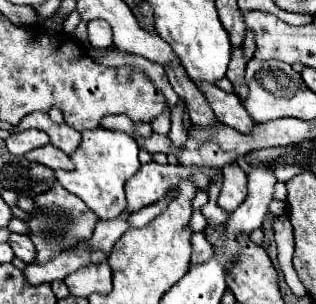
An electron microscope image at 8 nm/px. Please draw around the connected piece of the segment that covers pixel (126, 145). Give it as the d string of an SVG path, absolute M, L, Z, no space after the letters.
M94 129L94 131L82 131L82 141L76 149L76 153L70 155L74 169L56 171L58 183L78 195L100 219L114 219L126 209L126 197L124 197L124 185L138 173L140 161L138 161L138 145L128 133L116 133L108 129Z

